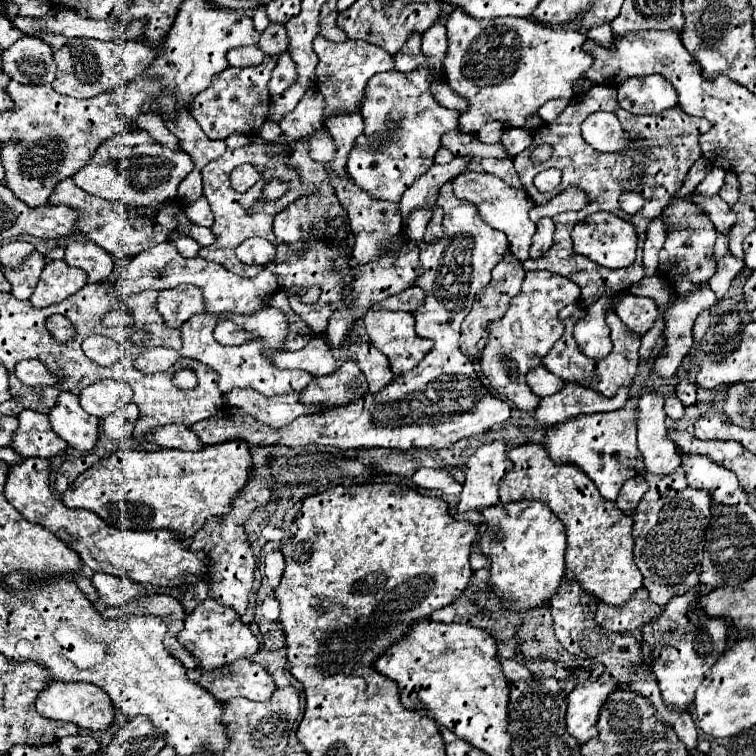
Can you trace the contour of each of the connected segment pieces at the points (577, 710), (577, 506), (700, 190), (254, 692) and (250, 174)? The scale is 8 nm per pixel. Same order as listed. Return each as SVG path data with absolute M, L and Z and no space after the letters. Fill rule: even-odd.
M585 681L577 685L567 697L567 731L585 743L597 735L597 717L603 701L611 691L619 689L613 683Z
M517 445L509 449L509 457L515 467L503 477L503 503L535 499L549 505L565 525L566 578L579 581L587 593L609 605L623 605L641 589L641 573L633 561L633 519L617 509L613 501L603 501L595 483L581 469L551 461L545 445Z
M711 169L707 173L707 177L695 187L695 195L705 195L705 197L711 197L711 195L717 195L721 185L723 185L723 179L725 179L725 171L723 169Z
M239 659L231 665L223 665L223 669L203 673L199 685L207 689L219 703L229 701L231 697L267 701L277 689L271 675L259 663L249 659Z
M241 165L237 169L233 169L231 173L231 185L235 191L247 191L249 187L253 187L257 181L259 181L259 173L253 165Z

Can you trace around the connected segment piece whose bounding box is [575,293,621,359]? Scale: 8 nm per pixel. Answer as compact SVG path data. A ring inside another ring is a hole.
M605 293L597 303L585 307L587 315L575 325L575 341L591 359L603 359L611 353L609 327L605 323L607 309L613 309L621 293Z

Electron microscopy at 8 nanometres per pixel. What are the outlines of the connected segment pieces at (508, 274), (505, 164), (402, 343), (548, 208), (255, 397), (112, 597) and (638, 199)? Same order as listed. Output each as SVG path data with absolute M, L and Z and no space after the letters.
M507 253L505 259L493 269L493 279L491 283L479 291L479 297L475 297L475 305L471 309L471 313L465 317L465 327L461 333L461 349L465 351L465 355L469 359L479 359L483 345L487 345L487 325L491 325L491 321L497 321L499 317L503 317L503 313L507 311L507 305L511 303L511 299L521 291L521 283L525 277L525 269L521 267L521 263Z
M483 159L481 167L483 167L483 171L503 179L509 187L515 187L515 189L523 187L519 177L517 177L517 173L515 173L515 169L513 169L513 161L511 159Z
M369 309L369 313L365 315L365 328L371 343L387 355L393 375L411 371L433 349L433 343L429 339L421 339L415 335L415 319L411 313L405 313L405 311L387 311L387 309L373 311L373 309Z
M571 187L571 189L565 189L561 191L559 195L555 195L553 199L549 199L547 203L543 205L533 205L531 211L529 211L529 217L533 223L537 223L539 219L543 217L553 217L557 213L563 213L563 211L581 211L585 205L589 203L587 199L587 193Z
M233 389L231 393L225 393L223 397L233 407L247 411L257 421L261 421L269 427L275 427L275 429L291 423L299 415L309 415L309 413L319 411L319 405L299 403L297 393L263 397L261 393L255 393L253 389Z
M95 573L91 577L91 583L99 595L99 599L105 605L121 605L121 603L129 603L133 601L137 595L143 593L143 585L123 579L123 577L115 577L109 573Z
M623 193L621 209L628 215L634 215L643 205L643 197L639 193Z

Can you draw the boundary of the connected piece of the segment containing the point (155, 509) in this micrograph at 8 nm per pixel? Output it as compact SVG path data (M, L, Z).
M239 439L203 447L195 453L177 449L119 449L81 473L63 493L63 503L67 507L89 509L113 527L133 531L173 529L181 537L189 539L209 517L231 511L231 503L247 485L249 475L251 451L249 445Z

